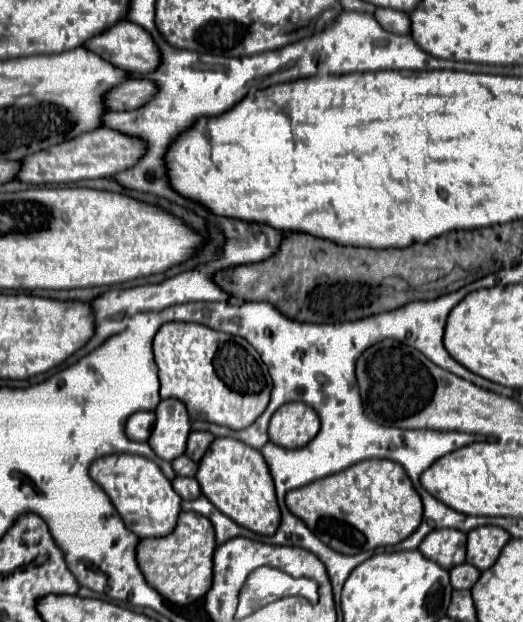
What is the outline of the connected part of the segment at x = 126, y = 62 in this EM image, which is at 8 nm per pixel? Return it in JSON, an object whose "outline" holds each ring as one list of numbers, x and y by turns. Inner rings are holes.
{"outline":[[128,20,120,22,120,26,112,26,112,30,100,34,100,38,92,38,84,48,126,72,150,74,160,64,160,54,156,54,158,48,150,34]]}

